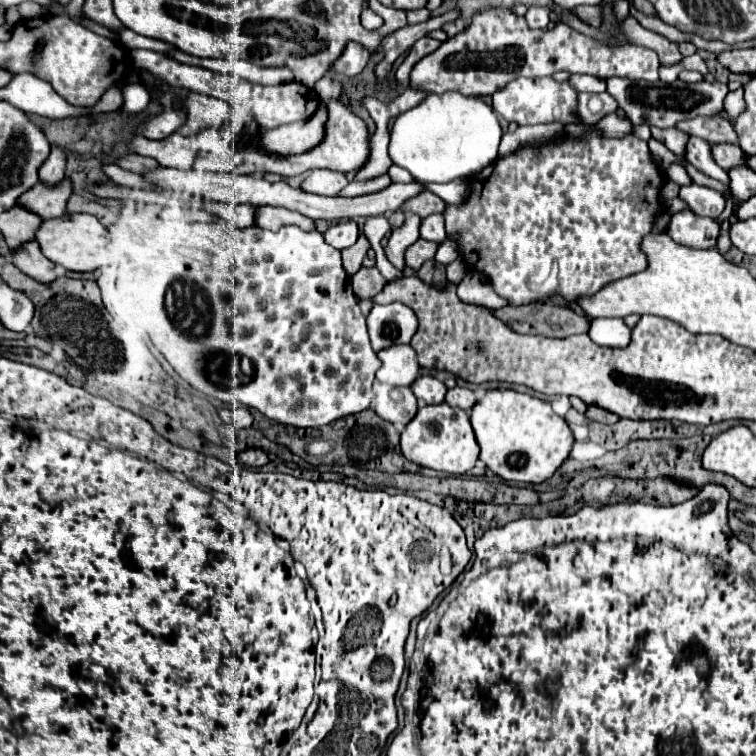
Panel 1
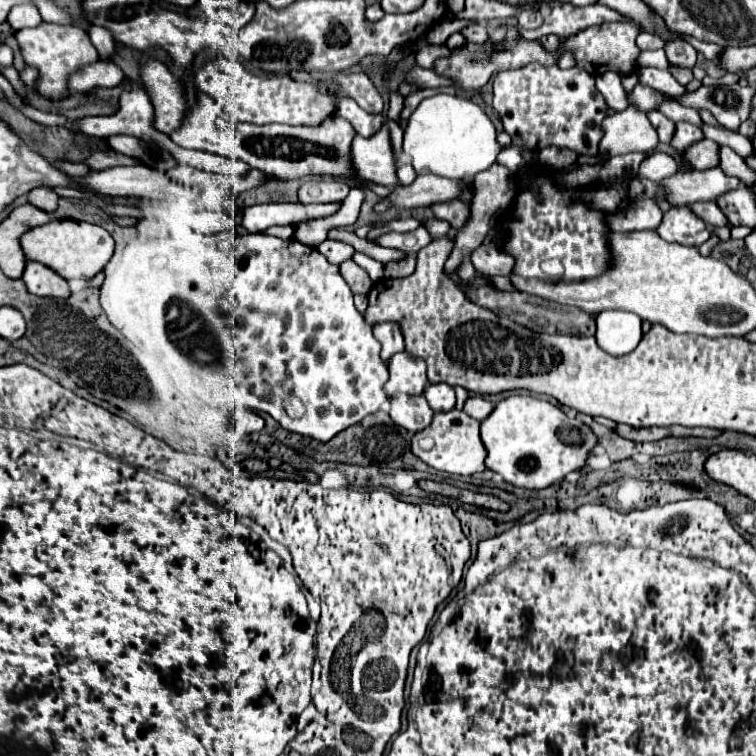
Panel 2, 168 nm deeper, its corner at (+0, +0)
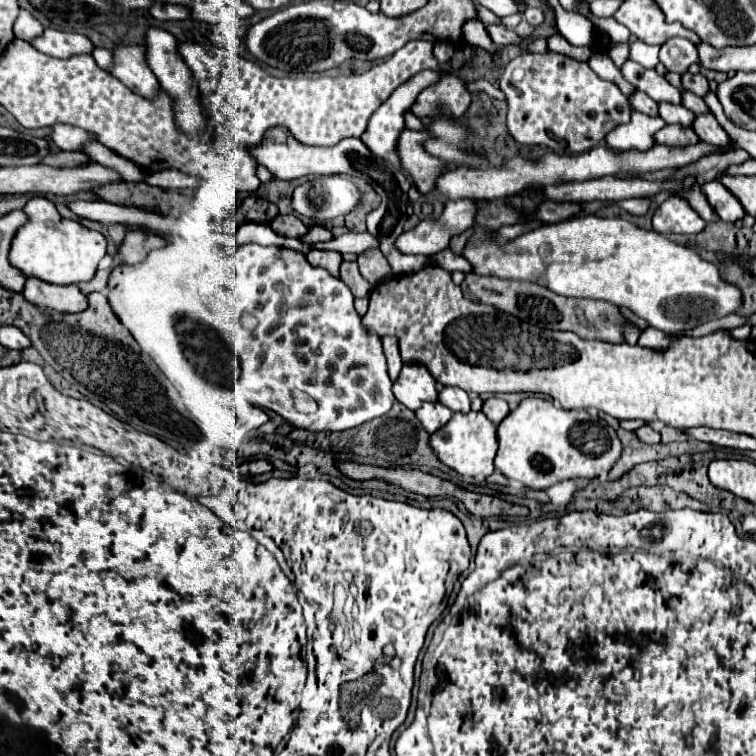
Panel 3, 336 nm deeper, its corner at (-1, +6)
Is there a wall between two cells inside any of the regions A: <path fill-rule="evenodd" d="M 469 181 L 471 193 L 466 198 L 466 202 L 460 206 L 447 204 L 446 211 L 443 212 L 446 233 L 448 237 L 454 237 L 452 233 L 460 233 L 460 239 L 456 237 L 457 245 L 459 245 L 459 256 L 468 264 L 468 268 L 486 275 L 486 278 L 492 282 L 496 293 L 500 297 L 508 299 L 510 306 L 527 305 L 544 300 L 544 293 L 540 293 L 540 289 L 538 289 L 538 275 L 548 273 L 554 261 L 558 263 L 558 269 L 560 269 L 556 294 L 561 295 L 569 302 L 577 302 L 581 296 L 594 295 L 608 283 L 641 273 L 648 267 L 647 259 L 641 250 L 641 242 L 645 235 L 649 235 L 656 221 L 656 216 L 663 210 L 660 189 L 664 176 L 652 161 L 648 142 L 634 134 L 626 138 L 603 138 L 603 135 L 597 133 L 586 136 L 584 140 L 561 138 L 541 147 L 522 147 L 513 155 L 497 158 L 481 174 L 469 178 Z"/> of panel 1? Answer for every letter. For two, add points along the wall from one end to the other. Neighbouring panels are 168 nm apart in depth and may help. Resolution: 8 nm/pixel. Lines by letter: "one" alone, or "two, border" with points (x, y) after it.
A: one

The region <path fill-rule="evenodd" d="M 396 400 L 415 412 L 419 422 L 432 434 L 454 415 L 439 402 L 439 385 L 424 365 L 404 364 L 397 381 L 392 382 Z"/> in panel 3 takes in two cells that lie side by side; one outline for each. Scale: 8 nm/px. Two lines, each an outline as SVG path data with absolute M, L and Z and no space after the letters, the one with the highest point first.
M404 364L397 381L392 382L396 400L411 411L424 402L439 402L439 385L424 365Z
M424 402L423 406L414 412L419 422L423 424L423 428L430 434L439 431L454 415L453 410L445 407L441 402Z

